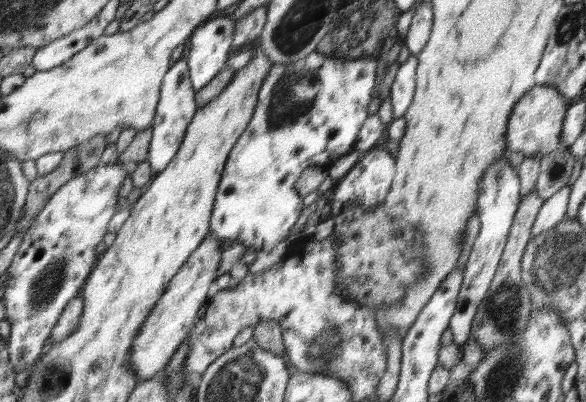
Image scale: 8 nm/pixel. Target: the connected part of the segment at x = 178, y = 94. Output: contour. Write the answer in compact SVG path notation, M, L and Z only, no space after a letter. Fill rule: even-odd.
M179 58L173 67L166 72L162 82L161 98L158 100L157 115L151 125L152 139L148 148L146 161L154 170L154 177L158 172L165 171L171 160L180 150L182 140L194 116L198 113L198 103L196 100L198 91L190 83L190 69L188 61Z

